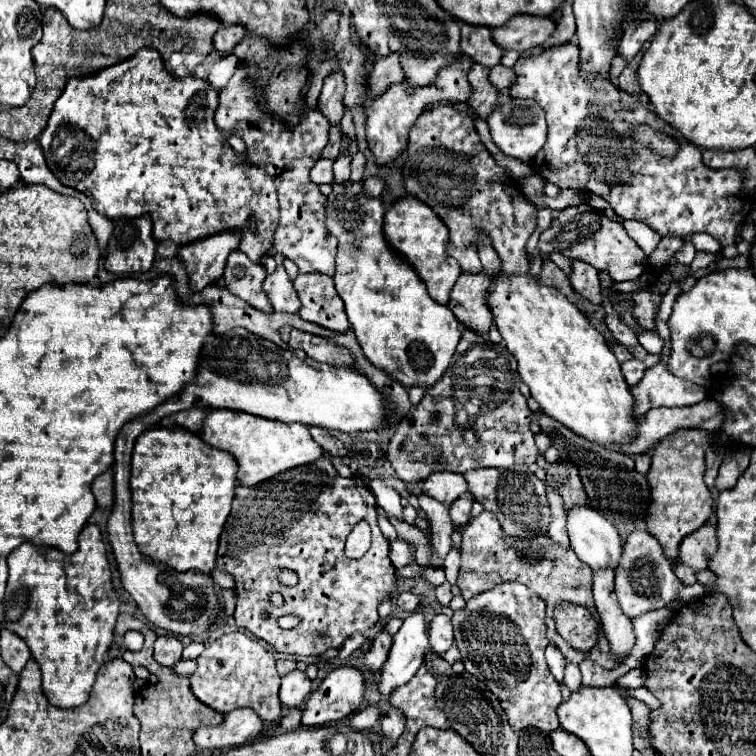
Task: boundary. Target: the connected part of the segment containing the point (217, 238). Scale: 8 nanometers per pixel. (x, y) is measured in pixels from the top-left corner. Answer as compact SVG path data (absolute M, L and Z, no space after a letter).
M223 231L199 243L187 243L179 249L179 257L185 261L193 289L201 291L213 281L223 277L223 269L231 251L239 249L241 231Z

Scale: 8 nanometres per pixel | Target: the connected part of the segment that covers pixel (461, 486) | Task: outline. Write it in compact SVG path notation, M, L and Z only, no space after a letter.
M437 471L429 475L423 483L423 493L443 503L453 503L465 491L467 491L467 483L463 475L453 471Z

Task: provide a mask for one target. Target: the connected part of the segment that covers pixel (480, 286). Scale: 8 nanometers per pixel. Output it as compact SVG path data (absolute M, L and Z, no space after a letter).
M463 271L451 291L447 307L453 315L475 333L483 335L493 325L491 311L487 311L487 287L491 279L485 273Z

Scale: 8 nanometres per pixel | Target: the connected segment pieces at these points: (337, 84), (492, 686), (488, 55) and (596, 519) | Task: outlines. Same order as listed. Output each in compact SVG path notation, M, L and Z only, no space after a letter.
M337 67L325 77L325 83L319 95L319 109L331 121L331 125L337 125L345 113L343 95L345 95L345 77L343 77L341 67Z
M509 581L509 583L495 585L493 589L483 591L475 595L473 599L469 599L465 609L453 613L451 621L455 629L455 643L461 651L465 669L473 673L479 681L483 681L487 689L501 701L501 707L507 713L511 727L515 731L525 729L525 727L555 731L559 727L555 711L563 699L561 699L559 683L551 675L545 661L545 647L549 643L547 625L545 625L545 601L537 593L533 593L529 587L517 581Z
M459 21L461 27L461 51L469 55L475 63L481 63L485 67L493 67L501 63L503 49L497 47L497 43L491 39L491 27L485 25L471 25Z
M587 505L573 507L573 511L567 515L567 533L571 539L571 549L593 571L603 571L603 569L615 571L615 567L619 567L619 559L623 553L623 541L619 537L619 531L615 529L615 525L611 525L603 515L599 515L591 507Z

